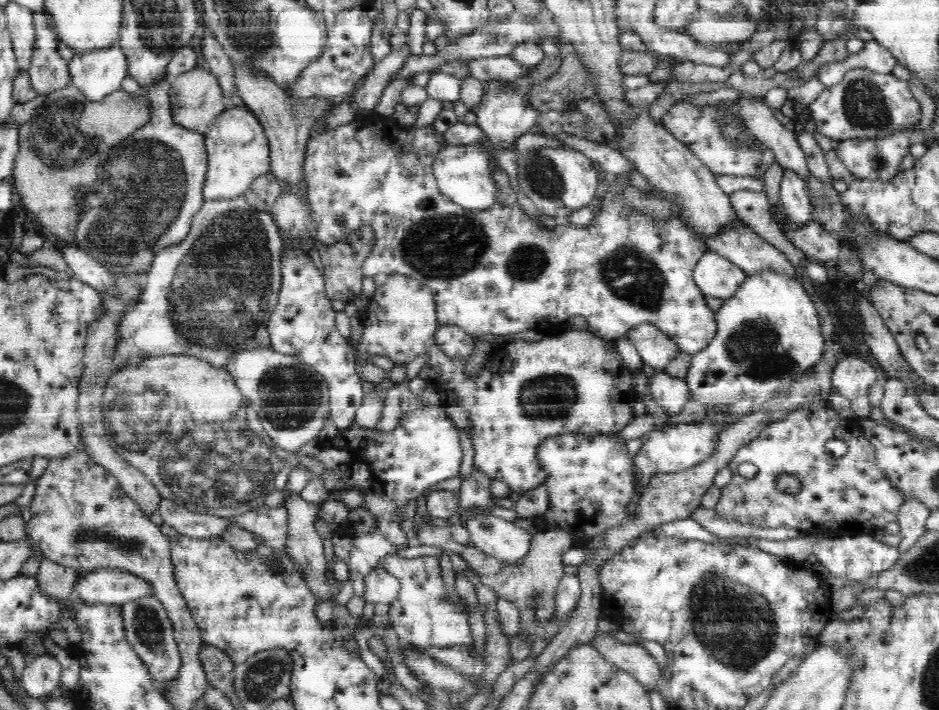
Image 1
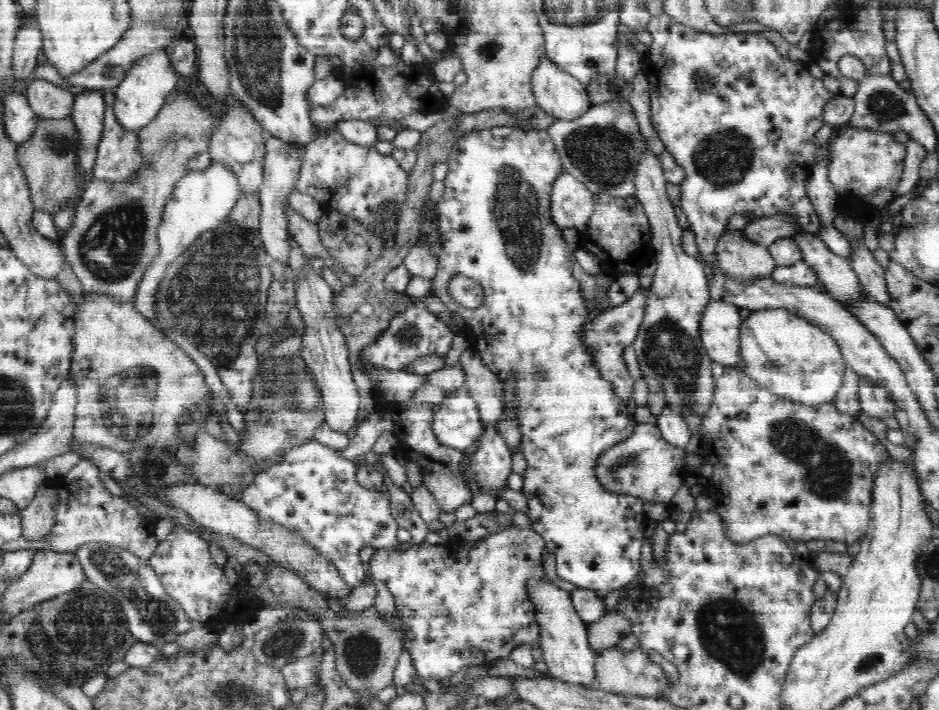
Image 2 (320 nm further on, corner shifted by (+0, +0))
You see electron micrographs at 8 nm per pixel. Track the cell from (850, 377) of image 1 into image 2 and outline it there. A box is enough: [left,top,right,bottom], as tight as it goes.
[858,376,896,418]

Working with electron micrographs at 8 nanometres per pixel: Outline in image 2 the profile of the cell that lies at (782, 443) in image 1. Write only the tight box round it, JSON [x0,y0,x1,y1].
[700,367,886,545]

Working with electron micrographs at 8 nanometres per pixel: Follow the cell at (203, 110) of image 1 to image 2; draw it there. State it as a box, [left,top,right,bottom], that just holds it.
[60,92,216,303]

